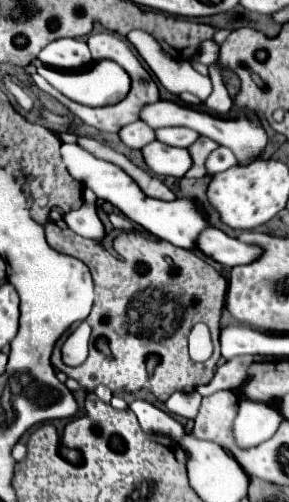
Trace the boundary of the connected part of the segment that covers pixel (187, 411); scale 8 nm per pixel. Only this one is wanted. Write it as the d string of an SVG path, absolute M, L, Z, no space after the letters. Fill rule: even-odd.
M192 391L192 393L174 393L165 402L168 412L171 414L186 417L186 419L194 419L200 407L200 393Z

